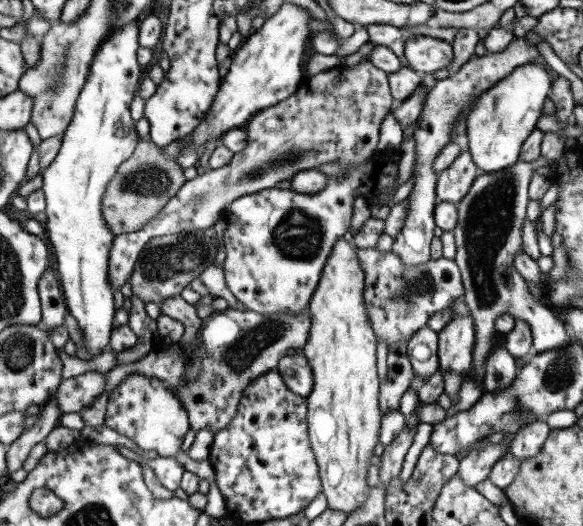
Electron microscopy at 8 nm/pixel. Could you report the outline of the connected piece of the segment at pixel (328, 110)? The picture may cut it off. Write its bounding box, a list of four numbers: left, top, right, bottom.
[107,60,397,289]

